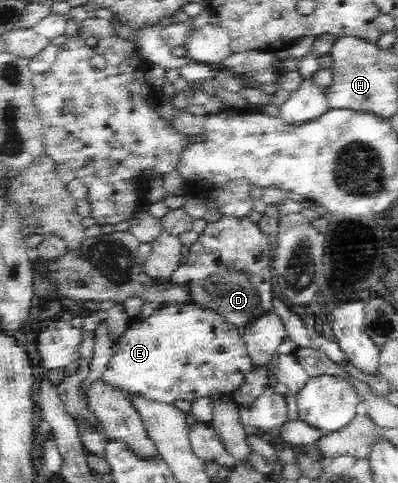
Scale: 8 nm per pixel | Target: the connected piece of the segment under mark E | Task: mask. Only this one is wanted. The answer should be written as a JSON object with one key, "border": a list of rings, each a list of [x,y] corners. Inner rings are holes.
{"border":[[[173,302],[172,304],[165,304],[165,306],[162,306],[147,318],[135,318],[132,320],[130,329],[116,342],[116,353],[114,353],[114,357],[112,357],[112,360],[108,363],[107,371],[102,375],[101,381],[107,385],[107,387],[114,388],[115,391],[120,391],[125,398],[129,400],[131,400],[132,397],[144,397],[144,399],[148,399],[149,401],[173,405],[178,400],[192,402],[196,397],[210,398],[217,394],[232,395],[232,393],[244,383],[246,375],[253,367],[243,336],[236,329],[233,329],[232,326],[228,326],[228,323],[224,323],[224,316],[210,309],[201,308],[196,304],[178,304],[177,302]]]}

